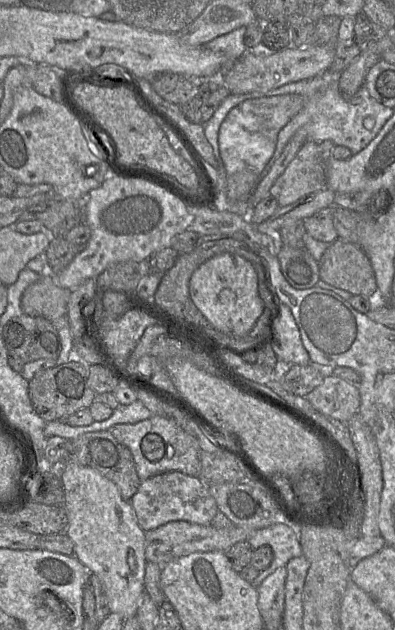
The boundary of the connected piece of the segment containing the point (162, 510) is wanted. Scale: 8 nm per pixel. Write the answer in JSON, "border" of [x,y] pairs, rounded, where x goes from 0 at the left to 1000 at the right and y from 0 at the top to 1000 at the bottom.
{"border":[[[453,748],[400,752],[354,765],[327,797],[342,813],[349,833],[367,844],[433,827],[532,833],[552,814],[547,795],[534,787],[527,770],[501,757],[476,756]]]}

